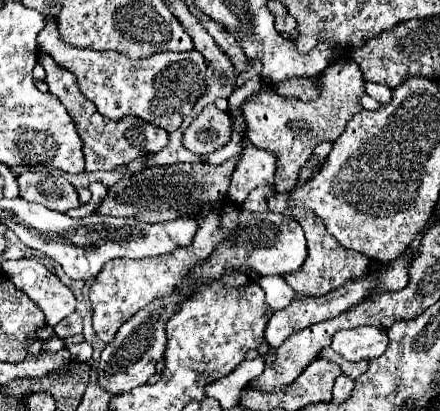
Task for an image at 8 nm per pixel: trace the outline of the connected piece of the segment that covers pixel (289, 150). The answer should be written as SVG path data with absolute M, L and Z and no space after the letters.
M341 60L329 64L323 70L321 86L323 86L321 96L313 102L301 102L277 96L273 94L271 86L267 86L265 90L257 92L255 96L243 102L247 138L257 148L263 148L277 158L277 170L275 170L277 192L289 192L289 188L297 184L299 170L309 160L313 148L321 142L335 142L343 134L347 122L355 114L363 112L359 100L365 96L365 78L361 74L361 68L353 60Z

